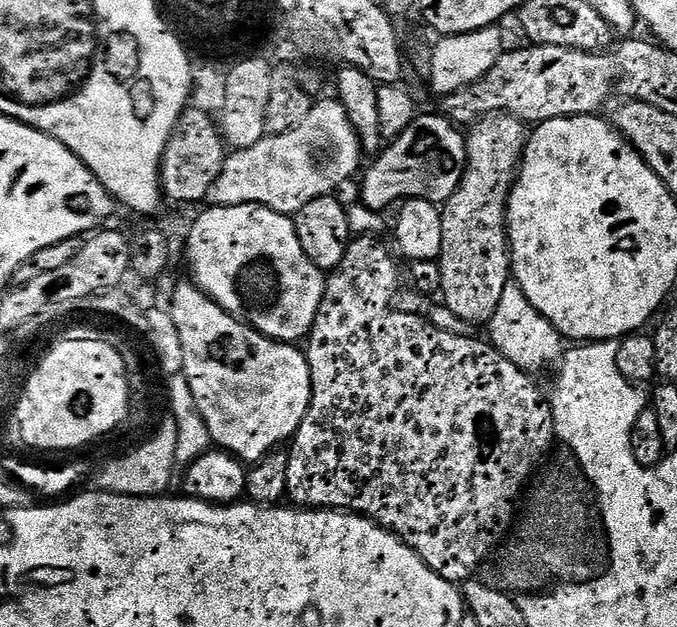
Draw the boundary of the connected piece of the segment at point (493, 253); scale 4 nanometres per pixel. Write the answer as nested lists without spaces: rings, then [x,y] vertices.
[[[510,113],[484,116],[466,132],[468,166],[454,194],[440,208],[442,218],[441,268],[442,304],[466,322],[487,325],[498,310],[502,290],[510,283],[512,254],[508,251],[508,196],[524,159],[530,132]]]

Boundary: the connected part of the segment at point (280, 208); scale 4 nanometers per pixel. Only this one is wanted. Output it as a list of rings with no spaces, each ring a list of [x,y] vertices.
[[[339,99],[319,100],[313,103],[312,109],[290,130],[273,136],[265,135],[254,146],[229,151],[224,157],[222,174],[218,174],[218,182],[214,182],[210,197],[213,205],[225,208],[239,204],[261,204],[275,212],[295,214],[306,206],[306,202],[314,202],[314,198],[333,195],[339,184],[344,184],[356,172],[362,159],[362,151],[350,120]]]

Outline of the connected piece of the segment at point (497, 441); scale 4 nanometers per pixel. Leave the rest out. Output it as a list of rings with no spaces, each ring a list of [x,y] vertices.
[[[375,235],[356,236],[348,245],[346,258],[338,262],[335,270],[327,273],[322,302],[306,337],[306,355],[312,375],[312,401],[306,410],[306,418],[302,418],[302,426],[298,426],[287,449],[287,499],[301,508],[330,508],[367,516],[381,528],[393,532],[407,548],[413,548],[420,555],[420,561],[437,572],[442,579],[463,582],[473,579],[479,573],[476,571],[479,570],[480,563],[491,554],[492,547],[494,552],[513,527],[512,518],[515,514],[517,517],[522,491],[529,483],[534,469],[542,458],[549,455],[554,444],[556,427],[552,421],[552,405],[545,393],[543,396],[536,389],[536,384],[532,381],[535,379],[514,366],[514,362],[507,360],[487,339],[458,338],[458,334],[446,334],[446,330],[438,330],[438,326],[434,326],[423,315],[415,316],[412,312],[399,312],[392,308],[392,299],[395,298],[396,287],[400,284],[400,268],[396,265],[397,257],[393,249],[389,248]]]

